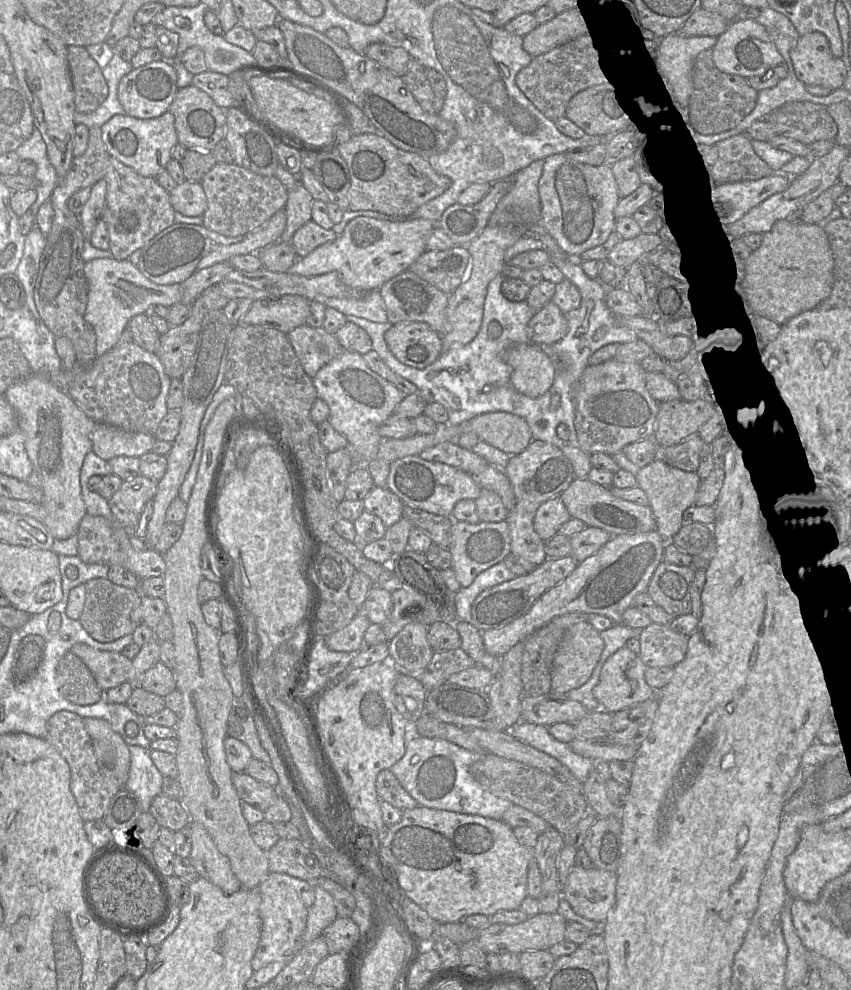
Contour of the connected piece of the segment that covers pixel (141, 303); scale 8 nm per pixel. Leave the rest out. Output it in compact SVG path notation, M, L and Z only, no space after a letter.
M99 258L84 263L84 274L88 285L88 302L84 318L96 335L96 357L100 357L113 349L119 341L130 319L138 314L147 314L155 305L171 307L182 301L180 284L159 285L146 278L128 259Z

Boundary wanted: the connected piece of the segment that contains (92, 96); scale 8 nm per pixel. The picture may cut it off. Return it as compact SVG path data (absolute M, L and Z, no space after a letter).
M67 46L67 62L76 111L95 111L108 95L108 86L102 70L82 46Z

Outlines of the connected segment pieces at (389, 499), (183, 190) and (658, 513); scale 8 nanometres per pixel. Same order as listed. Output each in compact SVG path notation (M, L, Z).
M374 487L363 500L364 510L379 517L386 528L403 518L404 503L387 487Z
M184 181L169 192L170 203L176 212L188 217L202 216L207 199L200 182Z
M654 460L635 475L637 485L646 493L649 507L652 510L656 531L664 542L671 542L672 537L683 525L683 512L694 505L695 495L701 479L696 472L687 472L670 466L661 460Z

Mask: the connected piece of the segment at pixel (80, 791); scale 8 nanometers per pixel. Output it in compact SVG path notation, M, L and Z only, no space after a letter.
M63 710L53 714L47 721L45 739L60 753L70 768L70 790L77 802L82 819L87 821L102 819L111 798L123 788L113 771L97 759L91 738L79 715Z

